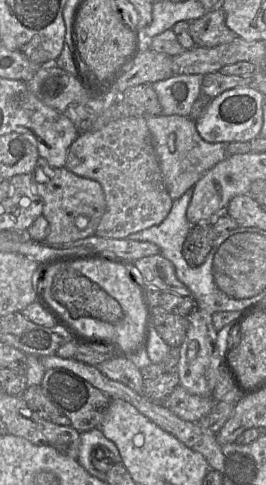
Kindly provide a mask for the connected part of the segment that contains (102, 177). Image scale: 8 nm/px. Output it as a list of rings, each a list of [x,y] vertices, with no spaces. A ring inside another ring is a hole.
[[[146,116],[127,117],[98,130],[80,132],[69,148],[65,168],[80,177],[97,181],[103,189],[106,211],[95,233],[98,237],[125,239],[132,233],[159,225],[172,208],[174,200],[165,187]]]

